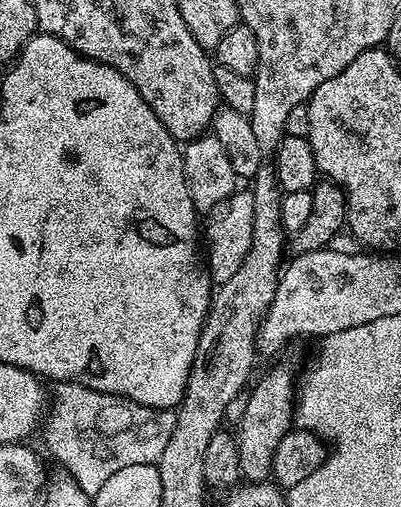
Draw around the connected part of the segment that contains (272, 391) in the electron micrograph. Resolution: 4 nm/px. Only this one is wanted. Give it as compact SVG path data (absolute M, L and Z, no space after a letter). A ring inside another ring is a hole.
M285 360L269 369L261 380L250 389L250 396L243 408L239 428L235 430L238 442L238 466L240 477L246 483L264 483L271 476L272 456L281 438L294 423L295 383L297 368Z

